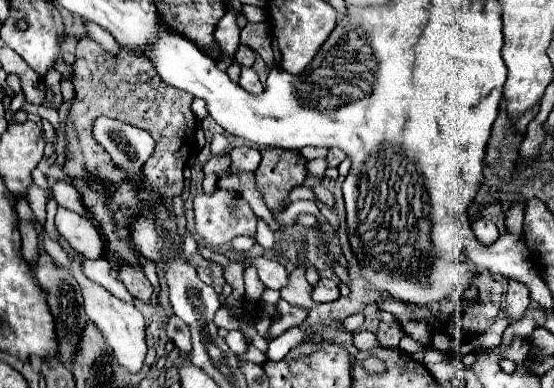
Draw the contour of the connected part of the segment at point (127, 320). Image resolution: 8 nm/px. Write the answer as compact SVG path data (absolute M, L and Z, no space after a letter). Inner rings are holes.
M61 242L63 250L69 254L69 260L71 260L71 270L73 270L73 276L75 280L79 282L81 286L81 292L83 292L83 298L85 298L85 314L89 316L89 320L99 328L99 332L103 334L107 346L113 350L117 362L121 368L125 368L127 372L139 372L143 368L143 362L145 362L145 354L147 354L147 346L145 346L145 320L141 316L141 312L137 310L135 304L127 304L127 302L121 302L119 298L115 298L113 294L109 294L105 288L101 288L99 284L87 280L81 272L81 262L79 258L73 256L73 250L67 242Z

